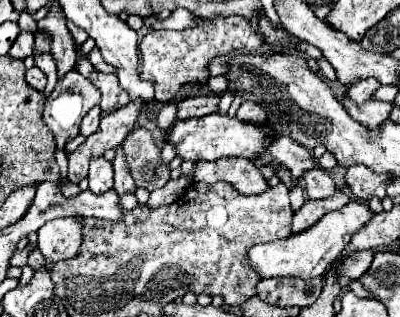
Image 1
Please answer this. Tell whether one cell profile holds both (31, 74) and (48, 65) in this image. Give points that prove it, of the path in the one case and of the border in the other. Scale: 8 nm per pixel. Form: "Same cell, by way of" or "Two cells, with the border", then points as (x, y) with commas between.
Two cells, with the border (35, 66), (41, 69), (41, 71), (43, 71), (43, 73), (45, 73), (47, 77), (47, 84), (44, 91), (42, 92)

